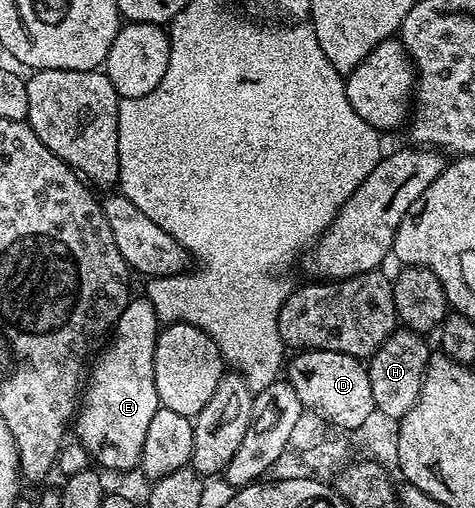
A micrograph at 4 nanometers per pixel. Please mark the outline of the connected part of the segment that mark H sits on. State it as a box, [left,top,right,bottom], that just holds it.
[367,329,433,420]

